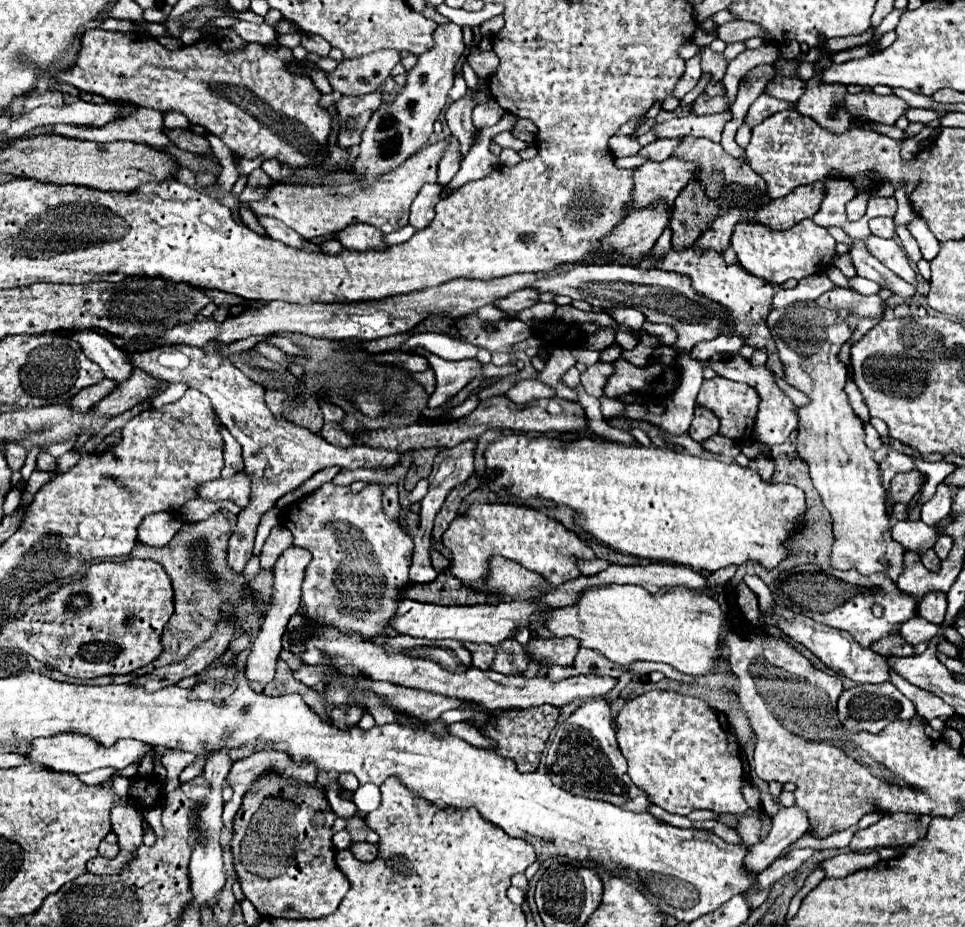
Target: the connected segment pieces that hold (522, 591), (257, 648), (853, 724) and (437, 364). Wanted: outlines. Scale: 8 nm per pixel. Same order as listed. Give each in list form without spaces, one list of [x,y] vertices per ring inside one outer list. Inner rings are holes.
[[[500,556],[490,562],[490,574],[488,574],[484,590],[494,592],[496,588],[502,588],[506,592],[502,596],[504,600],[518,600],[518,598],[532,600],[548,592],[544,588],[542,576]]]
[[[290,546],[276,562],[274,566],[274,592],[272,592],[272,598],[270,598],[270,608],[266,610],[264,614],[264,624],[260,626],[260,632],[258,636],[252,640],[252,652],[248,656],[248,662],[246,662],[246,678],[248,682],[260,682],[260,684],[268,684],[274,680],[274,674],[276,674],[276,662],[280,658],[280,652],[282,652],[282,634],[286,632],[286,624],[288,620],[292,618],[292,614],[298,612],[300,608],[300,586],[302,586],[302,580],[304,580],[304,570],[310,562],[310,552],[304,550],[304,548],[296,548],[296,546]]]
[[[858,684],[842,692],[838,698],[838,720],[848,732],[870,732],[878,734],[884,726],[888,726],[896,718],[912,718],[914,704],[894,686],[894,684]]]
[[[428,356],[434,376],[436,376],[436,392],[428,400],[428,408],[438,408],[442,406],[448,398],[458,394],[474,376],[482,374],[484,378],[492,376],[508,376],[508,372],[518,372],[516,366],[506,364],[502,368],[494,364],[482,366],[478,360],[460,360],[460,362],[448,362],[438,356]]]

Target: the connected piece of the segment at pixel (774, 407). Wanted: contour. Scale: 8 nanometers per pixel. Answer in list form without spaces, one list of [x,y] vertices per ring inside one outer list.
[[[736,354],[730,362],[704,362],[704,366],[710,366],[718,376],[724,376],[728,380],[734,380],[734,382],[746,382],[750,384],[758,396],[760,396],[760,404],[758,404],[758,416],[756,416],[756,422],[754,422],[754,436],[768,444],[768,446],[774,446],[774,444],[782,444],[798,426],[798,416],[794,414],[794,404],[792,400],[774,384],[774,374],[766,368],[766,366],[752,366],[746,358],[742,358],[740,354]]]

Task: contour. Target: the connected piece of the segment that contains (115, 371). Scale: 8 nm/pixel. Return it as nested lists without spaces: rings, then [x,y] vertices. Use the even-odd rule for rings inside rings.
[[[74,328],[70,336],[72,340],[78,340],[82,352],[86,352],[86,356],[102,368],[106,378],[112,378],[116,382],[124,382],[130,378],[132,366],[128,362],[126,352],[114,346],[108,336],[98,334],[90,328]]]

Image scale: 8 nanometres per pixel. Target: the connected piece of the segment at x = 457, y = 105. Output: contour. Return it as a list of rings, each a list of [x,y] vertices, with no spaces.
[[[468,88],[466,96],[462,96],[460,100],[452,102],[446,110],[446,122],[452,134],[456,134],[456,138],[460,140],[460,152],[462,156],[466,156],[466,138],[472,138],[472,132],[476,130],[472,124],[472,110],[474,110],[476,102],[474,102],[474,90]]]

